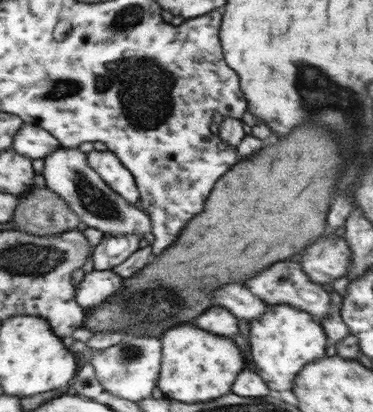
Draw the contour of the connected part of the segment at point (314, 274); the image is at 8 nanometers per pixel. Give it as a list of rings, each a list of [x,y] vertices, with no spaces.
[[[327,234],[309,244],[307,252],[299,259],[299,264],[312,281],[331,283],[345,277],[351,262],[351,249],[345,239],[335,234]]]

